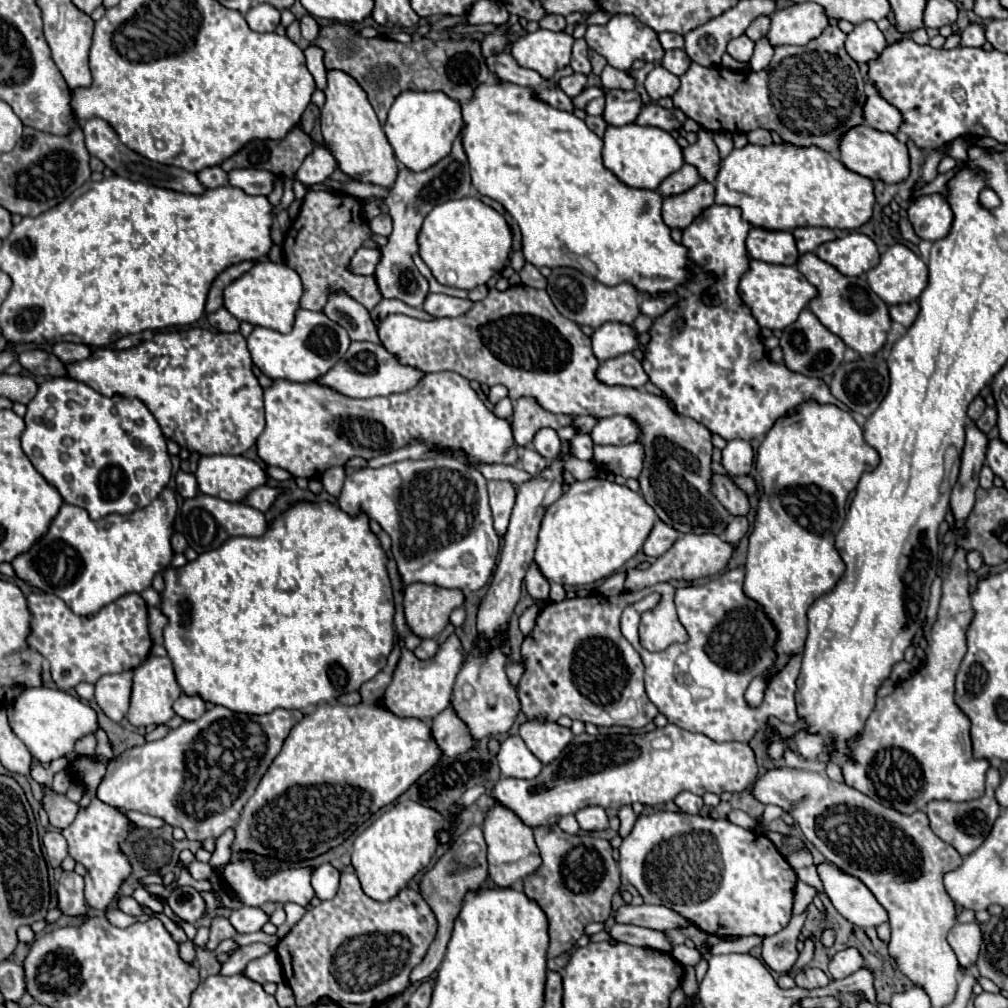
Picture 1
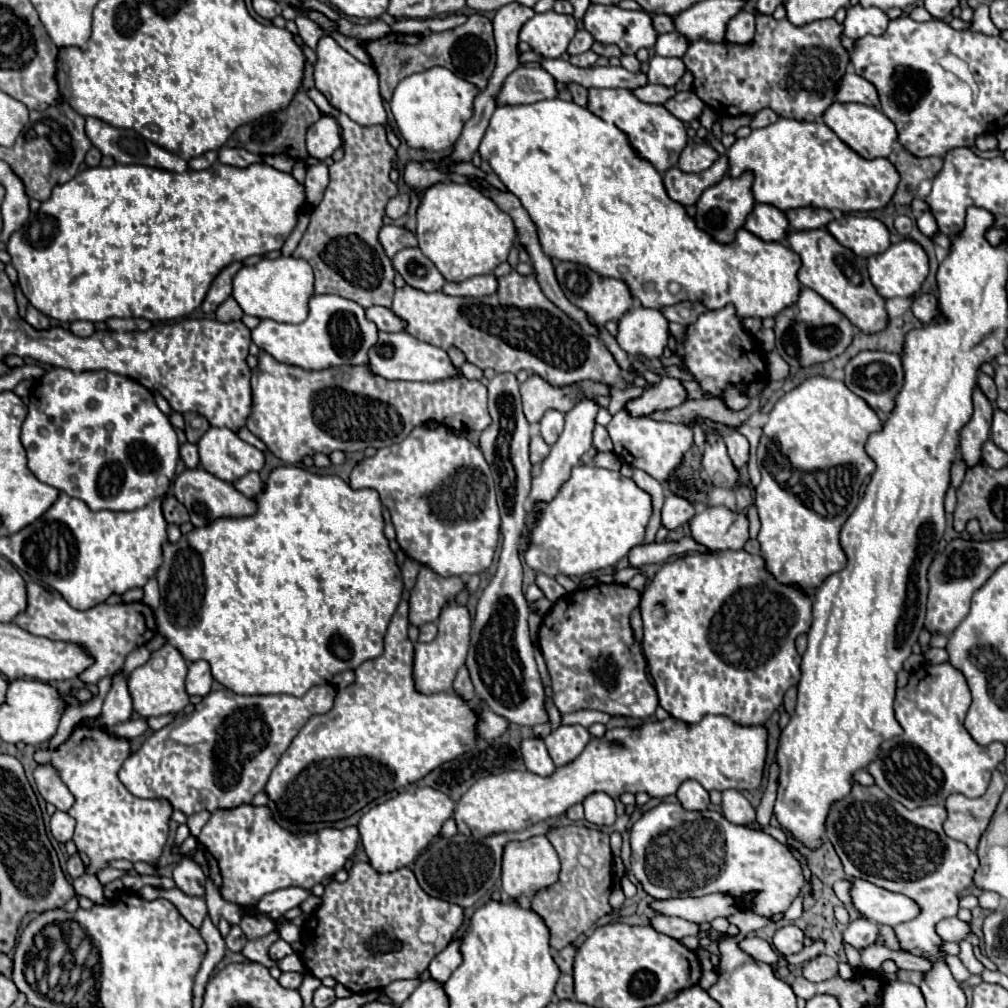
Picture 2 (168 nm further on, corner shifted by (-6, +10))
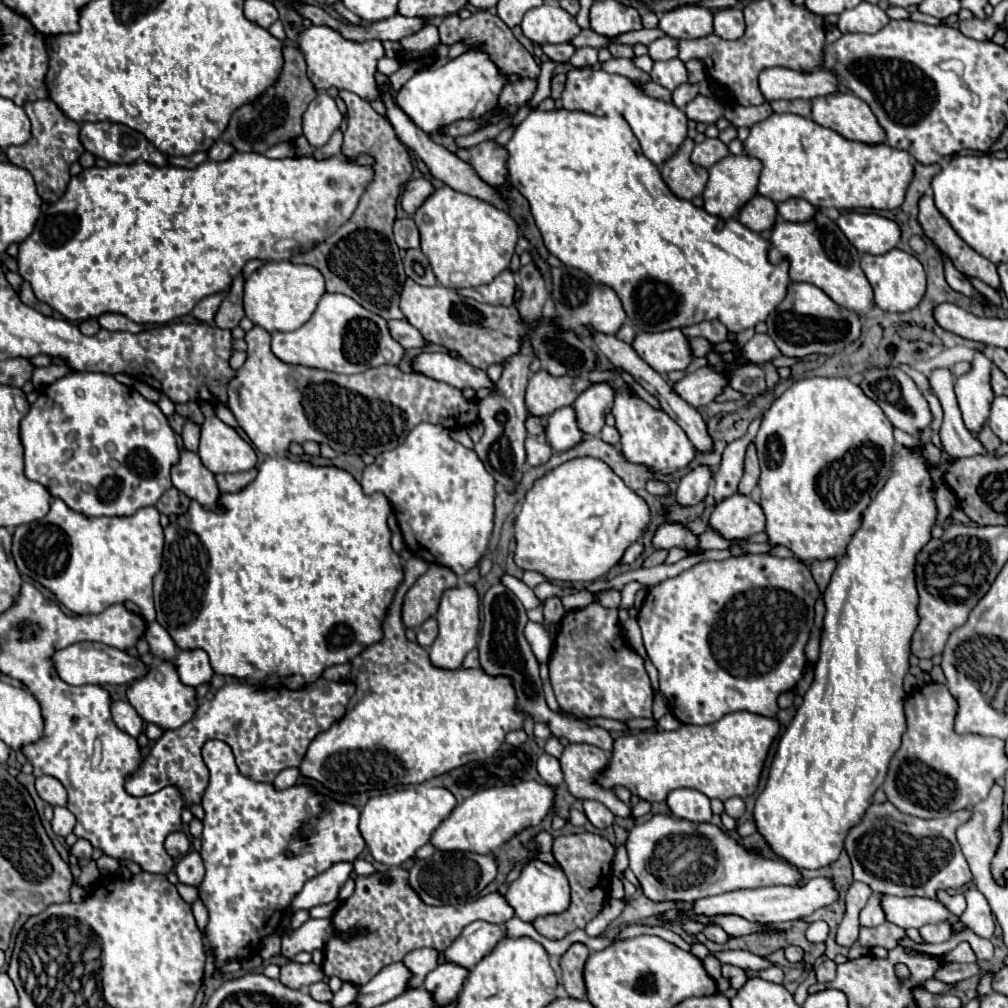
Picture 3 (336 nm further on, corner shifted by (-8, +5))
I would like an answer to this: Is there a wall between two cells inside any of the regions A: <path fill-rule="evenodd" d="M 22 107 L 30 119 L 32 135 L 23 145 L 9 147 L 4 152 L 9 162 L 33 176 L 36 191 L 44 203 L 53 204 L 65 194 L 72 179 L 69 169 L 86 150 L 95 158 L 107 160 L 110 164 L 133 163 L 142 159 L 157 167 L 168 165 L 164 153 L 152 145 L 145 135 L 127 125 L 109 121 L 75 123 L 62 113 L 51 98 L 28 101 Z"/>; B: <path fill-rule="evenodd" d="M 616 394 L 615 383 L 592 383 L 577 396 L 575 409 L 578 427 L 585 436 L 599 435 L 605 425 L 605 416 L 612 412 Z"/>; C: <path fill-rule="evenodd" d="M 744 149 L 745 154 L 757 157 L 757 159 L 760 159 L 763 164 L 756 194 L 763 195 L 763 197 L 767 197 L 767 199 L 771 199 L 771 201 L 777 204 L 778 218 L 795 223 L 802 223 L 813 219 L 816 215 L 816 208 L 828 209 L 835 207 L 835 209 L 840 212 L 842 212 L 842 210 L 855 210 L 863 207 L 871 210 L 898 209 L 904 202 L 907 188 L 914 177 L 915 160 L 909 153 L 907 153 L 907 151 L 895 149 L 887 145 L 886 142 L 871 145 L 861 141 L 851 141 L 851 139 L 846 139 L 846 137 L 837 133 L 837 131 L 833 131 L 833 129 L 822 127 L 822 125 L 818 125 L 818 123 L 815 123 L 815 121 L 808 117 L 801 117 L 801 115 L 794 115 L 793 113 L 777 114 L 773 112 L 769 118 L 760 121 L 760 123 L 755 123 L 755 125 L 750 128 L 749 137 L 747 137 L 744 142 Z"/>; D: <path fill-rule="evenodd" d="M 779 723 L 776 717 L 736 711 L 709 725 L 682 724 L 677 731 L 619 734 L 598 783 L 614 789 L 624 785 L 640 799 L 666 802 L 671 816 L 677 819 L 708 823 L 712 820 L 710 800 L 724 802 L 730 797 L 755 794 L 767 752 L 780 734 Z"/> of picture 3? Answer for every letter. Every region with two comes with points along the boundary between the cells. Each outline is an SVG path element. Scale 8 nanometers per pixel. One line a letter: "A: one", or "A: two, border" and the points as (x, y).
A: two, border (80, 124), (79, 140), (86, 149)
B: one
C: two, border (777, 204), (787, 198), (799, 197), (808, 200), (816, 207)
D: two, border (710, 799), (695, 788), (679, 787), (672, 790), (666, 796), (666, 801)

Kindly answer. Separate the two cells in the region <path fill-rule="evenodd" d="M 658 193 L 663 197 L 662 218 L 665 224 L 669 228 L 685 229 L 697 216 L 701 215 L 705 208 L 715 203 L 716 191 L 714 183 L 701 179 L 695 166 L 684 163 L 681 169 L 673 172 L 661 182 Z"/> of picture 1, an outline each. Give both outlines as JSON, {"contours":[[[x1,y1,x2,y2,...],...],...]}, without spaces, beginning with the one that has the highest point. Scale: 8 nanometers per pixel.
{"contours":[[[684,163,681,169,673,172,661,182,658,193,660,193,661,197,676,196,689,190,689,188,693,188,700,181,701,176,697,168,691,164]],[[701,179,681,194,663,197,663,221,669,228,687,228,705,208,715,203,715,193,714,183]]]}

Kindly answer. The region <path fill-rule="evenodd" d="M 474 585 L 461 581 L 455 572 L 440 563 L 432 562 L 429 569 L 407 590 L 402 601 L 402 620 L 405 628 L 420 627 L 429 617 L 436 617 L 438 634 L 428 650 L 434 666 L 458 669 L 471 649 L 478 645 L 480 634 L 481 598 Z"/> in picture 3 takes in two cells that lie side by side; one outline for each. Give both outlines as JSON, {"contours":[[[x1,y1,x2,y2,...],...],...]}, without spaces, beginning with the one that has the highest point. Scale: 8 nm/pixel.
{"contours":[[[432,562,429,569,421,577,417,578,415,584,407,590,407,594,402,601,402,620,405,628,420,627,429,617,434,617,439,609,439,604,444,591,456,587,460,583,460,578,449,567,440,563]],[[461,581,458,586,444,591,441,597,439,609,434,615,438,621,438,634,428,650,434,666,440,669,458,669,471,649,478,645,480,634,481,598,474,585]]]}

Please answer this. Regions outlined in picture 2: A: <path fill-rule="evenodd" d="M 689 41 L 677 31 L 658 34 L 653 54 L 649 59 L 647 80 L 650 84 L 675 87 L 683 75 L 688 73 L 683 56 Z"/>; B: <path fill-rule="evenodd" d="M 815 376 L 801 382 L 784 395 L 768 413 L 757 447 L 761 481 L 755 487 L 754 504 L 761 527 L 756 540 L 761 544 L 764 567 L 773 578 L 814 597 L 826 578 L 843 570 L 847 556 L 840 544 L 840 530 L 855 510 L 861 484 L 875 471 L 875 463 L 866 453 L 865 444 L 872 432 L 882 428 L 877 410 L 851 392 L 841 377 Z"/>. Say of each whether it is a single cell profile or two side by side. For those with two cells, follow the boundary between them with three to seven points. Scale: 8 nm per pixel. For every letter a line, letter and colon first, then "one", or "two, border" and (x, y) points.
A: two, border (653, 54), (680, 57), (682, 59)
B: one

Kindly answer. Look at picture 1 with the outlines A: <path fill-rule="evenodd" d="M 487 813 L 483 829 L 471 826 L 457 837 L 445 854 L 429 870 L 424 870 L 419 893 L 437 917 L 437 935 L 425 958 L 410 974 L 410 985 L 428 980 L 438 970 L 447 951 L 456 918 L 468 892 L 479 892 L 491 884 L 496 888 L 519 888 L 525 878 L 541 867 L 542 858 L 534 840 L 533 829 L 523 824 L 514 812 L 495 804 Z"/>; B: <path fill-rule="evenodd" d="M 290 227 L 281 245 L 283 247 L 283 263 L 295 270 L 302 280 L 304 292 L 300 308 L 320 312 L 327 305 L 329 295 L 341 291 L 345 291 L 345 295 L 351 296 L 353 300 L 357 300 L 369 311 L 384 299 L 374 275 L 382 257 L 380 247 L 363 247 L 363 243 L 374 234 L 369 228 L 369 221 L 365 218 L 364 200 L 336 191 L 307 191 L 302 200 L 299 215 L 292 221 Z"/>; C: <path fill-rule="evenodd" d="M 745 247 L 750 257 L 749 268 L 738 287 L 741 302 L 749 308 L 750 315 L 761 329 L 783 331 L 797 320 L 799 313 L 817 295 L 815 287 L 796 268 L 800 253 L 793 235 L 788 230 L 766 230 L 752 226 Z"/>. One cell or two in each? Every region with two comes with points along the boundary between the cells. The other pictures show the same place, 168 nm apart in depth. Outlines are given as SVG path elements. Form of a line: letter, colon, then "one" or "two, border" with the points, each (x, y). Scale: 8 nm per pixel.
A: two, border (482, 829), (487, 847), (486, 860), (489, 882)
B: two, border (362, 247), (353, 254), (350, 268), (363, 275), (373, 275)
C: two, border (749, 257), (769, 263), (795, 265)

